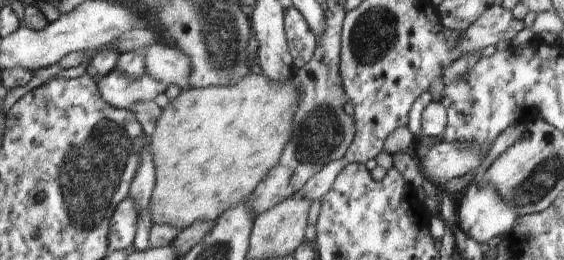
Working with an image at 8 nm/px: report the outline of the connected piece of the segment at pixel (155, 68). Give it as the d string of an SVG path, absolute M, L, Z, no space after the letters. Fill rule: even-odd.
M165 41L156 42L142 50L146 75L155 78L166 88L170 84L182 89L189 87L187 80L191 65L184 53Z

